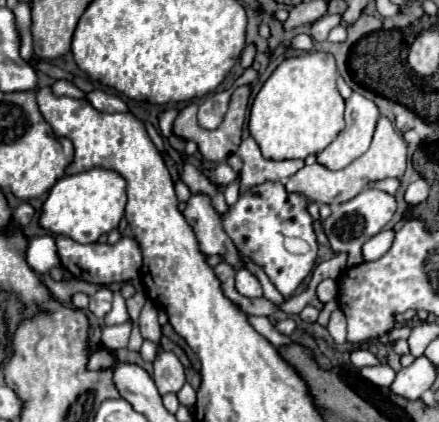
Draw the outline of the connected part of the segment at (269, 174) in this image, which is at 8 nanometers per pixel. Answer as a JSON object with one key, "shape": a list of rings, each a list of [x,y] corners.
{"shape":[[[248,137],[240,143],[236,155],[244,161],[244,167],[240,171],[240,177],[242,177],[240,189],[250,189],[250,187],[260,185],[264,181],[290,179],[298,169],[304,167],[302,159],[292,159],[292,161],[264,159],[258,143],[252,137]]]}

